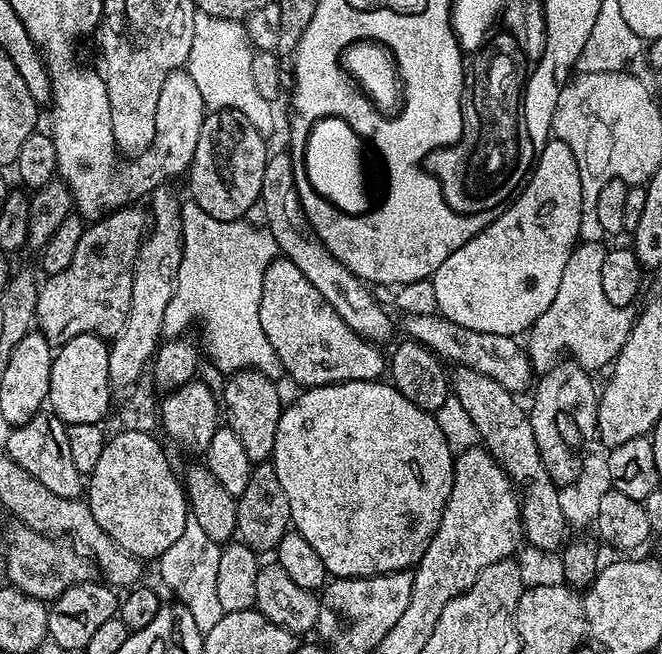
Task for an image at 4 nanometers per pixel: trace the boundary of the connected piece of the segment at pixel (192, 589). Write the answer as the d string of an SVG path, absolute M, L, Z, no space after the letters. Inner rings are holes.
M189 522L182 530L182 538L178 538L178 542L174 542L174 546L170 546L170 550L166 550L158 557L158 565L160 564L160 576L164 579L164 584L173 592L175 599L186 606L186 610L190 610L190 614L194 617L194 626L198 626L200 632L209 632L214 630L214 626L218 626L218 622L224 616L222 606L218 603L218 558L220 557L221 545L214 542L214 538L210 538L210 534L206 534L206 530L202 530L202 526L198 526L194 522Z

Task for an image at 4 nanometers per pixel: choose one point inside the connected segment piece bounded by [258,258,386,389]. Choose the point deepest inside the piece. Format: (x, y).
(316, 348)

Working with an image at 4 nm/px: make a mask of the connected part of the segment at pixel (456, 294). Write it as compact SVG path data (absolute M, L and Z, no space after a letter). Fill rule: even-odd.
M552 138L548 145L542 150L540 156L535 157L536 169L532 172L532 177L528 180L528 185L521 190L508 205L508 209L500 214L494 222L483 225L481 231L470 242L466 242L458 250L454 250L438 266L438 270L432 273L430 279L434 286L434 295L438 297L439 315L446 317L450 322L458 322L458 326L466 326L470 330L482 330L486 334L502 334L503 336L515 337L516 332L527 333L531 329L532 323L547 310L550 302L554 302L554 294L558 294L558 282L562 282L562 270L566 270L566 262L570 258L572 249L577 247L580 240L580 223L582 222L582 178L578 178L578 162L574 162L574 154L566 142Z

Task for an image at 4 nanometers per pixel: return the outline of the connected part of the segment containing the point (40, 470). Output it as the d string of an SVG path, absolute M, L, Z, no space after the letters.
M41 410L34 418L30 418L30 422L15 425L9 432L12 433L9 434L3 451L14 458L14 462L18 462L26 474L38 478L38 482L42 482L46 490L58 494L58 498L79 500L85 495L86 480L74 466L74 458L70 458L68 430L63 420L53 416L51 411Z

